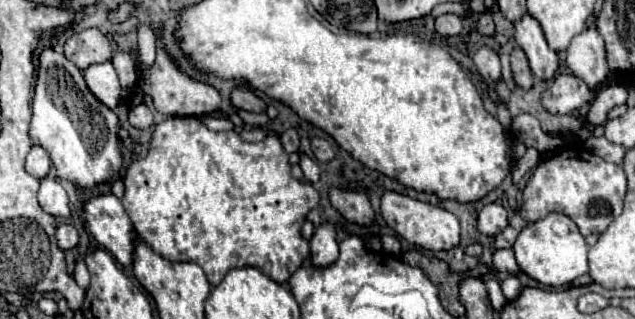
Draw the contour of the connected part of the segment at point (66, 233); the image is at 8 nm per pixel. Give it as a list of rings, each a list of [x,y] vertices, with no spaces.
[[[62,224],[56,230],[56,240],[58,240],[58,246],[62,250],[70,250],[70,248],[74,248],[78,244],[78,232],[76,232],[76,228],[72,224]]]

